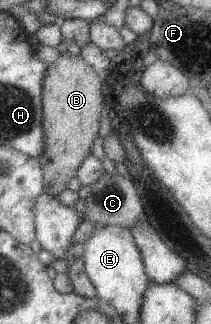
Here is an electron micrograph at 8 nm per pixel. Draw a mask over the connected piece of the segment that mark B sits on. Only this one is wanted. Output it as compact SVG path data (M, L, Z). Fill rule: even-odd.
M73 49L59 54L57 60L46 67L41 91L44 151L37 159L44 174L43 190L51 196L56 197L65 189L82 159L91 154L92 141L98 135L103 101L102 75L80 59Z

